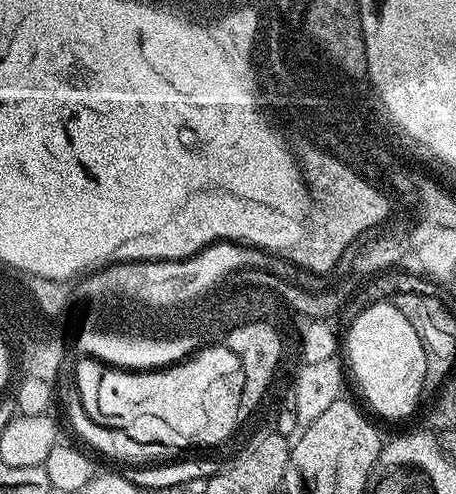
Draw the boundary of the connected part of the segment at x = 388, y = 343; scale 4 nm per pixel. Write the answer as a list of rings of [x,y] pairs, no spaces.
[[[384,301],[382,303],[374,303],[373,305],[369,305],[364,309],[364,311],[359,314],[352,323],[349,324],[349,326],[346,328],[347,330],[347,363],[346,366],[349,368],[351,366],[351,371],[353,374],[355,374],[355,379],[357,382],[359,382],[359,387],[361,390],[363,390],[363,395],[365,398],[367,398],[367,403],[369,406],[372,407],[373,410],[376,411],[377,414],[380,415],[381,418],[383,419],[407,419],[410,417],[411,414],[414,413],[415,411],[415,406],[418,405],[419,403],[419,398],[423,397],[425,395],[425,392],[423,390],[423,382],[425,381],[425,369],[427,368],[427,358],[425,357],[425,349],[423,348],[423,342],[421,341],[421,337],[417,337],[417,329],[413,329],[413,325],[409,325],[408,319],[405,317],[405,313],[401,313],[401,309],[397,309],[394,305],[394,302],[391,301]]]

